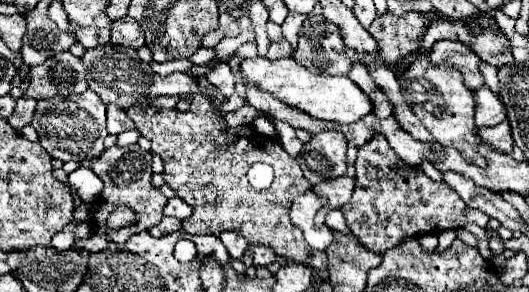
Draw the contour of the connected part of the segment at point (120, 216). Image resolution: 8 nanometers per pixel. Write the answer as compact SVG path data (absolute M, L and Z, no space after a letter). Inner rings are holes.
M121 206L113 214L109 214L109 218L105 222L105 228L107 230L119 230L119 228L125 228L129 224L137 224L137 216L135 216L133 210Z

